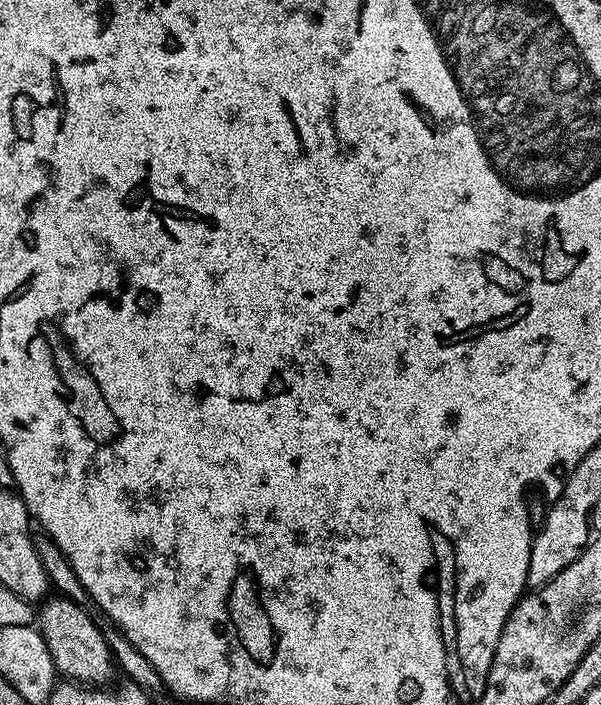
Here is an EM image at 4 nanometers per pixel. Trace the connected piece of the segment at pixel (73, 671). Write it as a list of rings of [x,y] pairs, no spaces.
[[[53,595],[39,605],[38,629],[49,647],[53,666],[65,681],[81,686],[104,686],[114,673],[114,657],[108,649],[108,637],[104,635],[101,625],[92,621],[86,608],[64,595]]]

